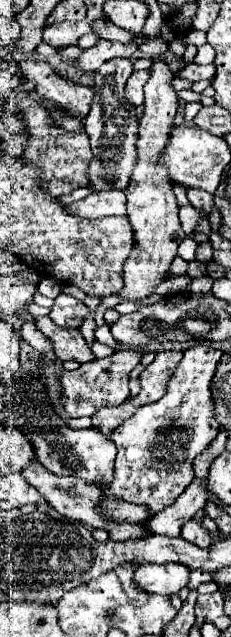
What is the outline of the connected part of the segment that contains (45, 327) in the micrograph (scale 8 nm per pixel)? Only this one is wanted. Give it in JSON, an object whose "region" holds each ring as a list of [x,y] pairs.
{"region":[[[49,316],[39,318],[37,328],[51,340],[53,352],[59,360],[63,360],[63,362],[65,360],[75,360],[79,364],[95,360],[95,354],[91,352],[91,348],[87,346],[85,338],[81,336],[81,332],[77,328],[55,326]]]}

